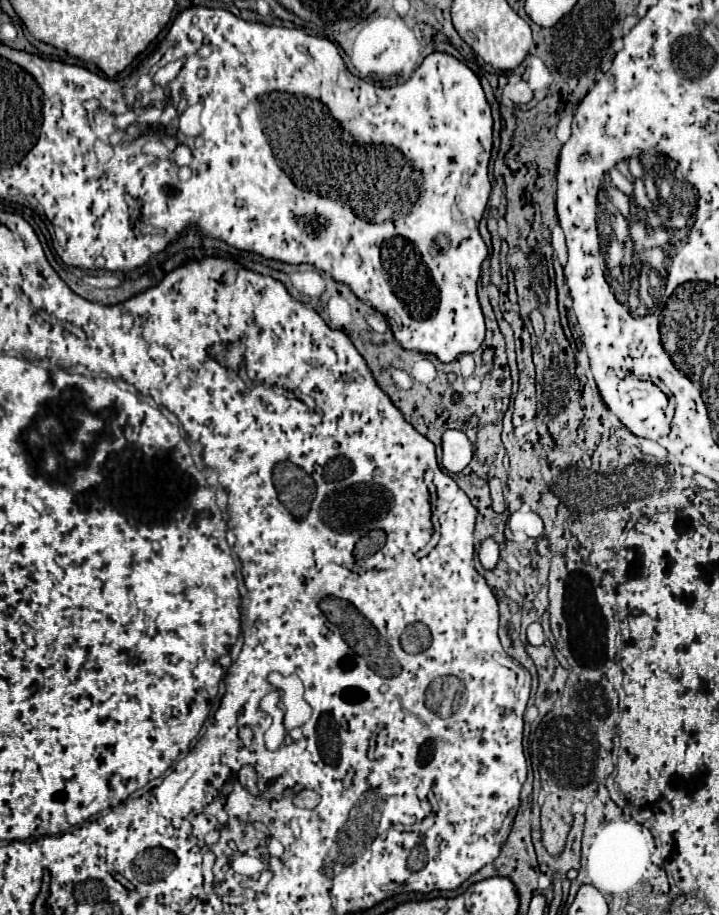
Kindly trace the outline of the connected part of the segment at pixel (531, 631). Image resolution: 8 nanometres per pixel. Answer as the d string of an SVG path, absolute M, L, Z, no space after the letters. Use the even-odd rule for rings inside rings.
M535 621L535 623L531 623L529 627L527 627L527 641L531 643L531 645L541 645L543 641L545 641L545 635L543 635L543 629L541 629L541 625Z

